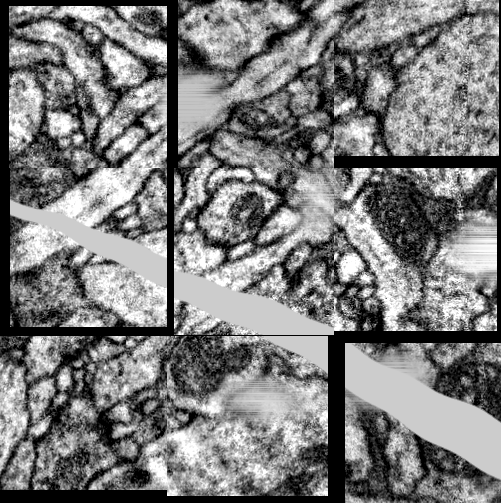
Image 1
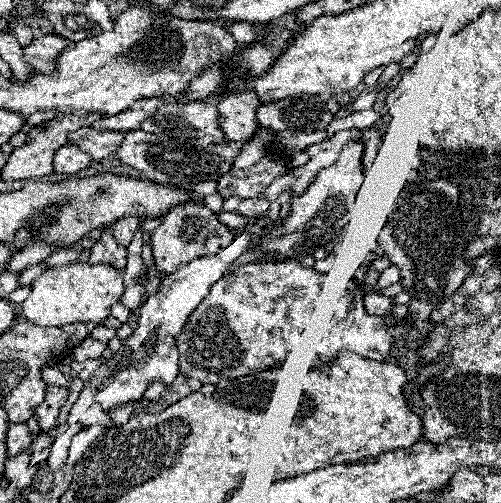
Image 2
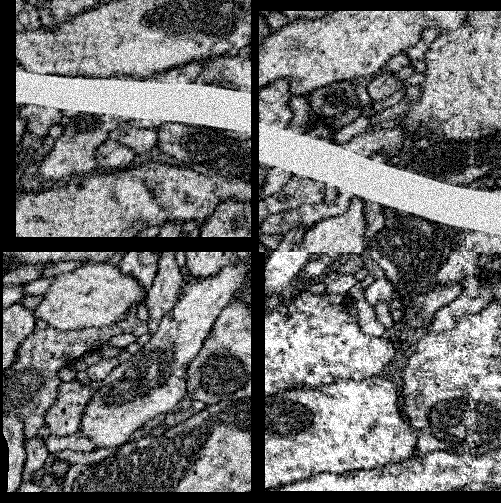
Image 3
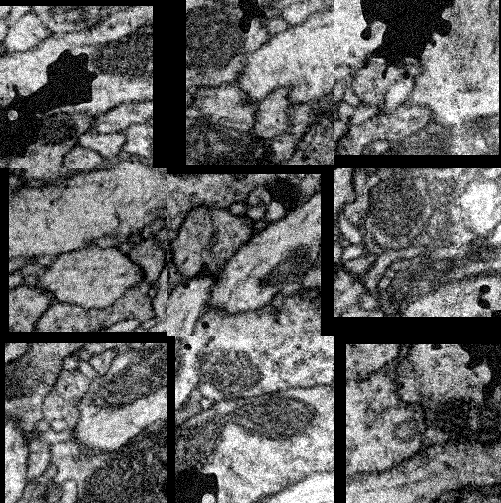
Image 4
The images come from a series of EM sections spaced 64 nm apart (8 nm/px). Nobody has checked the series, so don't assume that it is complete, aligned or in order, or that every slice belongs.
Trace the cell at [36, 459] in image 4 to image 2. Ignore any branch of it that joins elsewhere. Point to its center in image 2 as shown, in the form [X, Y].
[18, 436]

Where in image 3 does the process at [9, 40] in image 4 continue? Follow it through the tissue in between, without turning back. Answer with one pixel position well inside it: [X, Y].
[70, 2]

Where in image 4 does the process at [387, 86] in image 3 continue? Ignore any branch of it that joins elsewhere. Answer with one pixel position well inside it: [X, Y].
[371, 84]

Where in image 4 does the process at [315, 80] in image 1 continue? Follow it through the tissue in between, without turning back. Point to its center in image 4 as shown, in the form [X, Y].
[272, 114]

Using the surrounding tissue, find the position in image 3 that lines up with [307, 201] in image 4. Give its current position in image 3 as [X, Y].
[326, 225]

